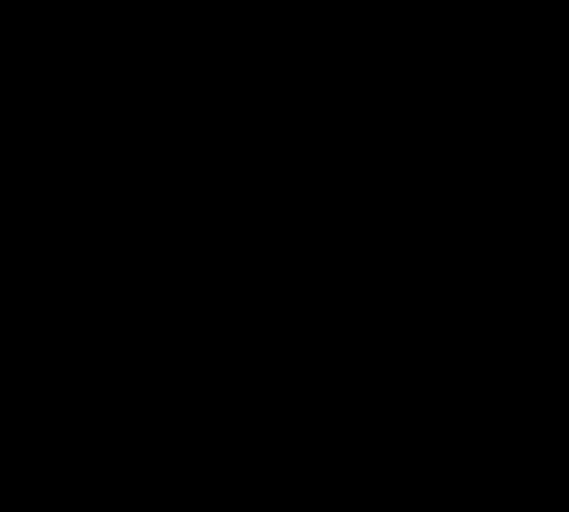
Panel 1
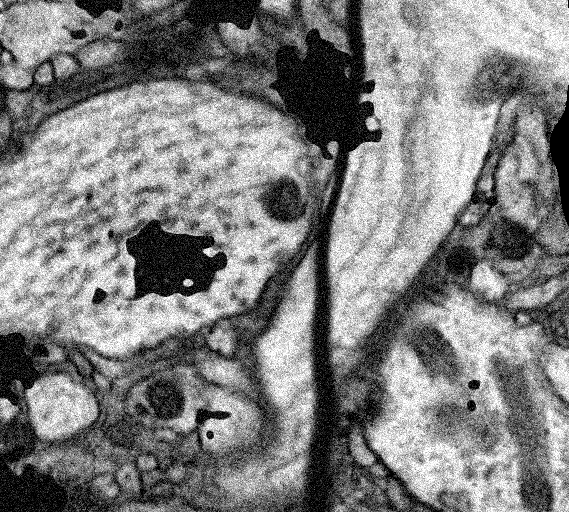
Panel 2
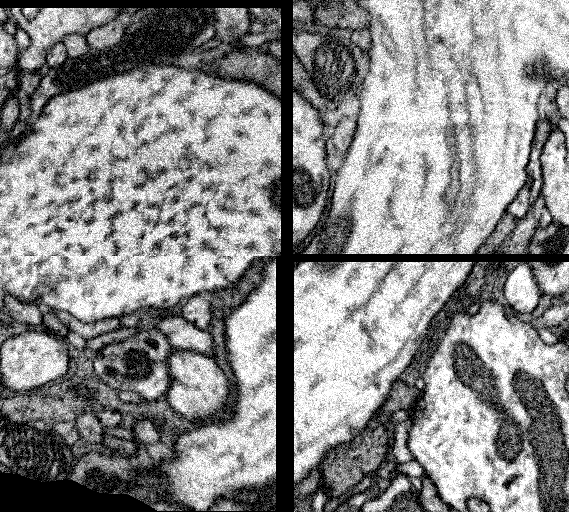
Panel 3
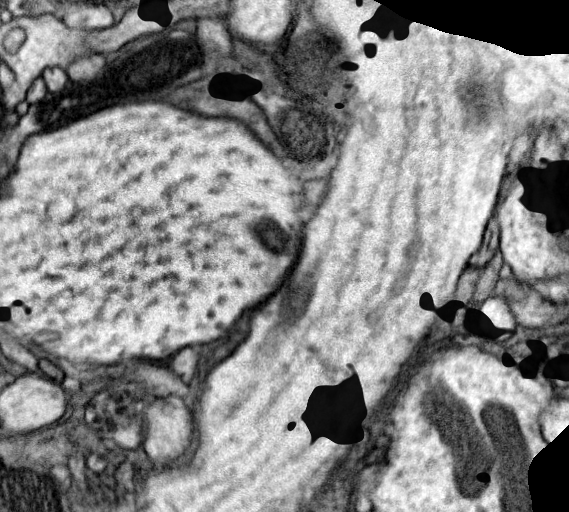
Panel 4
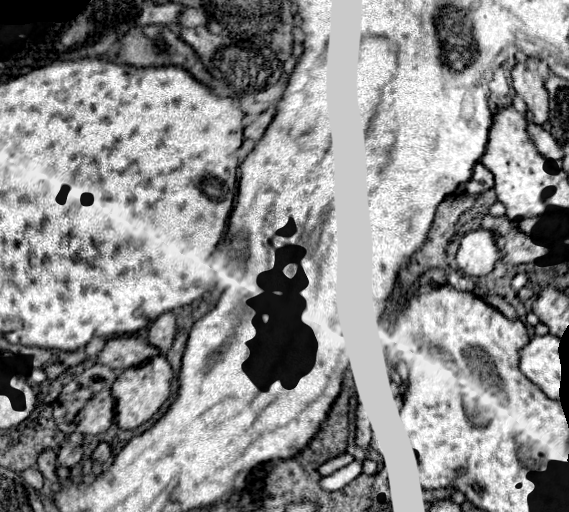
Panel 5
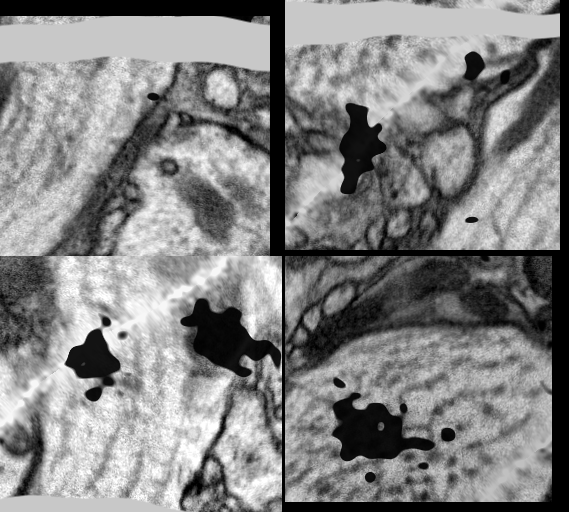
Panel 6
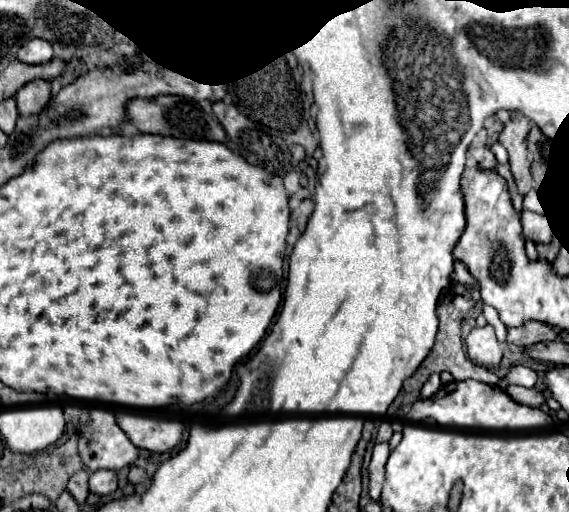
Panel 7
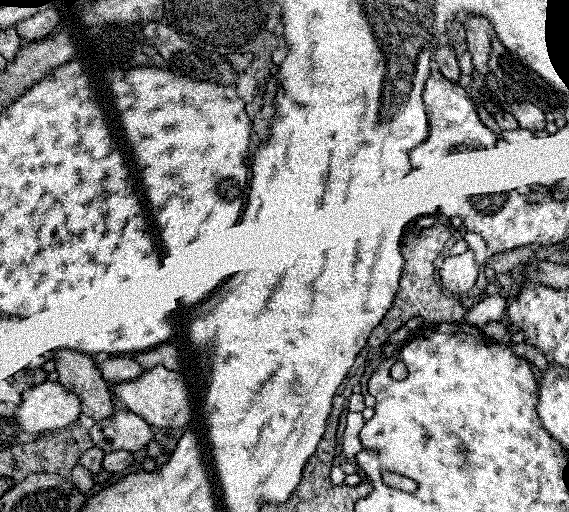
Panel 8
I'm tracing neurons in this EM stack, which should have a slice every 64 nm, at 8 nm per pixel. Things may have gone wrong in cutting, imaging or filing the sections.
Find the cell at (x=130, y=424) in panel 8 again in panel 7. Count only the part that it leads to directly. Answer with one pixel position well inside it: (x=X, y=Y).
(x=103, y=447)

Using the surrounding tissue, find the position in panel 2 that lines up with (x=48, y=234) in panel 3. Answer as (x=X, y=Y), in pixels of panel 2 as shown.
(x=54, y=254)

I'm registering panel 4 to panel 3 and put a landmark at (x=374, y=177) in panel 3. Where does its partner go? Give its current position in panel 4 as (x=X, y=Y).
(x=341, y=232)

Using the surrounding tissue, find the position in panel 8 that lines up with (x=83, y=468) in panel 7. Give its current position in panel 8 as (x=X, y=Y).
(x=98, y=448)

